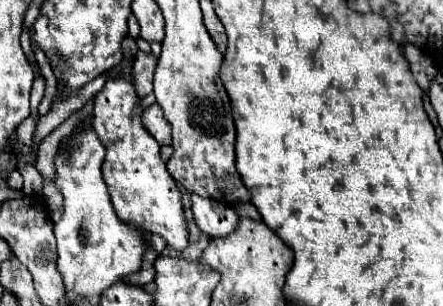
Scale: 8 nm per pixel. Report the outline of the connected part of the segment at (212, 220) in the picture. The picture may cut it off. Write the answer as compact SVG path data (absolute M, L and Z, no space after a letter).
M192 195L192 213L196 225L210 237L226 237L236 231L240 217L226 203Z

